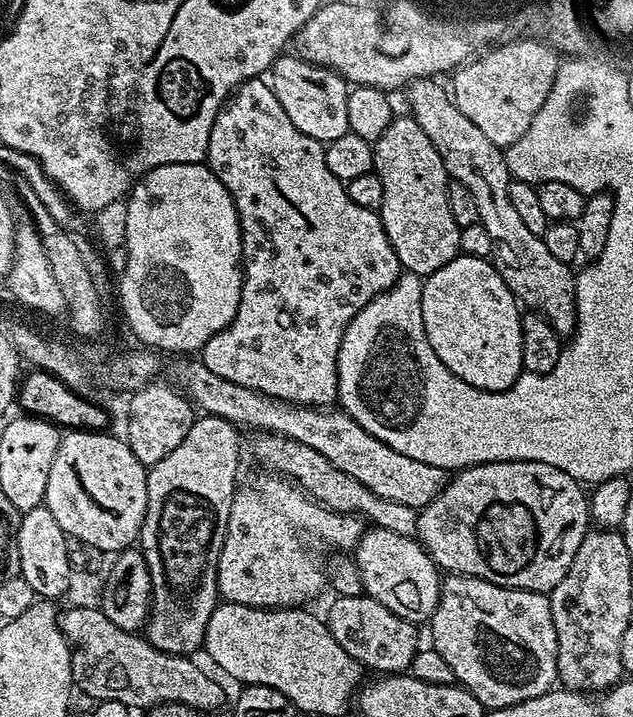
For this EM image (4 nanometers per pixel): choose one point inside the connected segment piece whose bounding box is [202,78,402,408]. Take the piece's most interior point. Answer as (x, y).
(312, 259)

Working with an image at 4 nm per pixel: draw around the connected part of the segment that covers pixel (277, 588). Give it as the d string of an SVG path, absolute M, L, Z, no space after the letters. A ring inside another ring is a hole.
M260 474L256 481L253 482L249 488L241 487L239 490L232 493L232 505L228 511L228 521L226 522L226 534L224 535L224 541L222 542L222 550L220 551L220 557L218 558L218 566L216 567L216 590L217 593L225 601L230 603L245 604L246 607L254 608L267 608L269 610L274 608L286 608L291 606L303 605L304 601L316 596L320 592L320 587L325 587L326 584L326 572L323 567L320 568L316 565L316 560L310 553L304 549L303 536L317 536L320 540L325 540L328 544L333 544L336 550L346 550L342 548L348 548L348 550L355 549L356 541L364 535L366 531L366 524L361 517L350 516L342 512L331 512L329 508L323 508L315 500L304 495L299 488L293 486L287 479L281 478L275 474Z

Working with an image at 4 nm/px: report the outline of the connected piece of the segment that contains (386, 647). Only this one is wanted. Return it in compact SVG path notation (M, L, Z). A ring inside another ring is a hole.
M361 594L356 597L337 595L328 608L326 623L334 642L360 663L361 669L373 668L376 674L404 674L411 669L412 660L416 657L418 643L416 644L417 625L409 620L398 618L382 602L372 596Z

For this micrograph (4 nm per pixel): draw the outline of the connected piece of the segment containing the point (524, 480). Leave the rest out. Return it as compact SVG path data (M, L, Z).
M499 460L493 464L474 464L470 468L461 468L449 479L444 489L430 502L425 508L419 509L416 518L419 543L424 545L425 552L432 557L436 567L448 574L463 574L466 576L477 576L486 582L494 582L498 586L507 588L521 588L527 592L551 593L558 582L570 570L570 562L574 562L574 554L578 554L578 546L582 546L582 538L590 530L590 500L586 495L585 489L579 480L570 478L562 470L554 466L546 466L542 462L533 460Z

